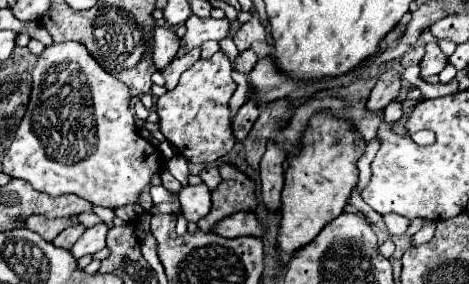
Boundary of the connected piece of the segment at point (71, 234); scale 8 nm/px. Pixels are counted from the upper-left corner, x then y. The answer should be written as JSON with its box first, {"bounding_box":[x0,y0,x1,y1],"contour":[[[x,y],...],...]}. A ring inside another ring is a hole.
{"bounding_box":[52,225,84,247],"contour":[[[76,225],[76,227],[70,227],[66,231],[62,231],[52,243],[56,247],[66,247],[66,245],[74,245],[78,241],[78,237],[84,233],[84,227],[82,225]]]}

